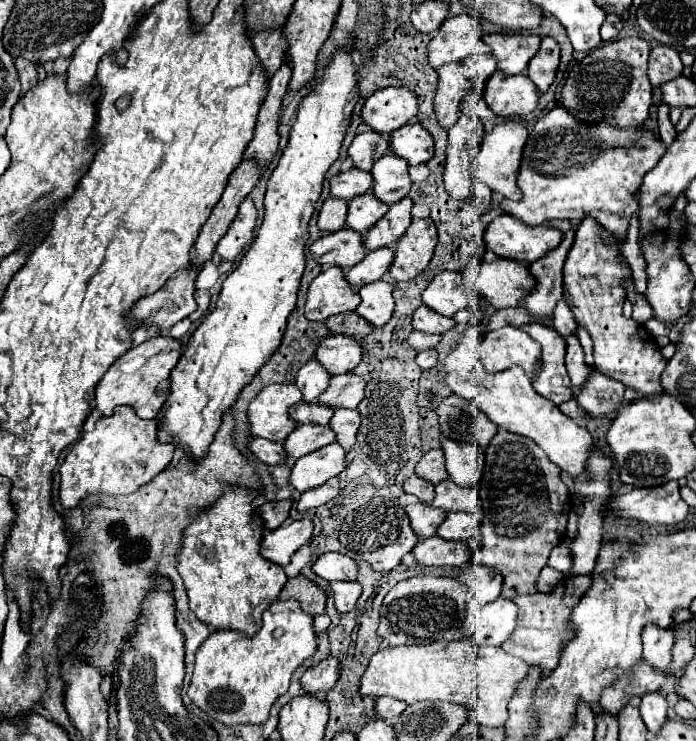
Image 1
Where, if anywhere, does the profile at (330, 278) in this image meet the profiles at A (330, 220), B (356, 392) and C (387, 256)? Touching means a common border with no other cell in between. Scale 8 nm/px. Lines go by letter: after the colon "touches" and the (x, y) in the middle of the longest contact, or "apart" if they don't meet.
A: apart
B: apart
C: touches (348, 282)

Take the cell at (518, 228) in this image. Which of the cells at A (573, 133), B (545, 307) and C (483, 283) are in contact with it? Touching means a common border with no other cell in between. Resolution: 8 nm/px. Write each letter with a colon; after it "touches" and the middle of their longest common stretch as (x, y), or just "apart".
A: touches (526, 222)
B: touches (549, 251)
C: touches (507, 258)

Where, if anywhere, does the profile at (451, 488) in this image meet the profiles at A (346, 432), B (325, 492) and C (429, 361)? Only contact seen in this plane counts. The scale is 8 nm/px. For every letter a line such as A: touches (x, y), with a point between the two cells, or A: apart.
A: apart
B: apart
C: apart

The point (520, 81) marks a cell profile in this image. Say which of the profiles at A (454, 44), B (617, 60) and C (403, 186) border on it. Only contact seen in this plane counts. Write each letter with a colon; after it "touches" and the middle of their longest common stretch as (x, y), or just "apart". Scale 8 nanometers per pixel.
A: apart
B: apart
C: apart

